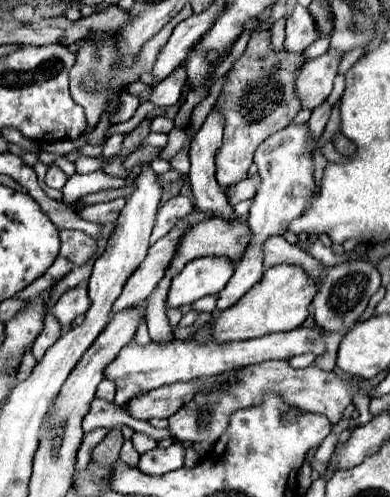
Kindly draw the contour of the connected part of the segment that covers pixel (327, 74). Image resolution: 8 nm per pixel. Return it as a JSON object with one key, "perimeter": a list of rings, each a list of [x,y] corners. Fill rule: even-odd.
{"perimeter":[[[328,50],[302,66],[302,72],[296,80],[302,108],[312,110],[314,106],[318,106],[318,102],[324,102],[328,98],[328,94],[332,92],[332,80],[338,74],[340,60],[342,54]]]}

